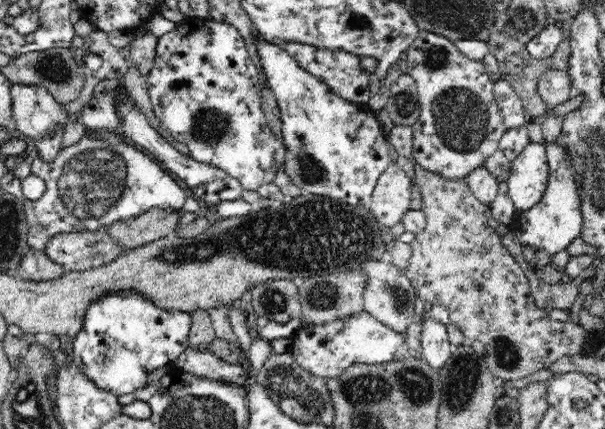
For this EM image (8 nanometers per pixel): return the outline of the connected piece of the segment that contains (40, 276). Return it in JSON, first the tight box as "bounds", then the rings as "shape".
{"bounds":[16,251,66,282],"shape":[[[29,251],[22,258],[16,275],[31,282],[50,282],[58,280],[66,274],[66,270],[60,264],[56,264],[48,258],[43,251],[32,254]]]}

